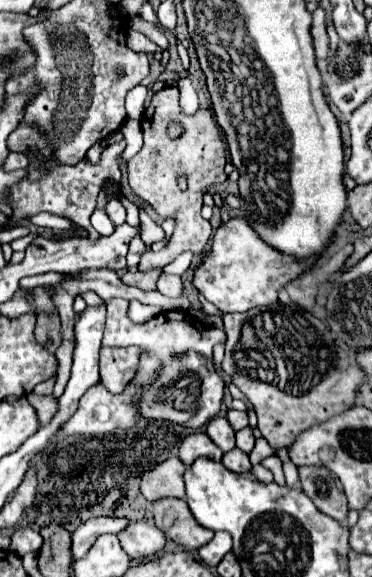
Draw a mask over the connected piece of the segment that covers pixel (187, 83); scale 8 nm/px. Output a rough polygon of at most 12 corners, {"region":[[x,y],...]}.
{"region":[[174,73],[180,106],[187,115],[199,108],[197,93],[188,77]]}

